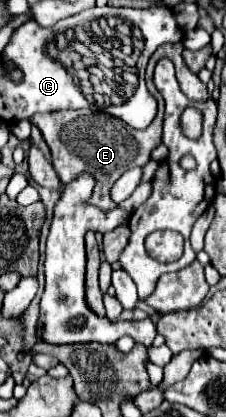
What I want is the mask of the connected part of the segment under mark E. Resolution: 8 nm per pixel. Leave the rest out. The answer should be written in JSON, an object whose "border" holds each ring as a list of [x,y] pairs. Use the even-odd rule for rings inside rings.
{"border":[[[89,107],[79,111],[53,111],[43,115],[33,115],[29,121],[41,129],[53,153],[53,167],[59,179],[63,183],[69,183],[71,179],[75,179],[75,175],[79,175],[79,171],[93,173],[97,185],[93,191],[91,205],[99,209],[115,209],[117,203],[113,203],[109,197],[111,185],[125,173],[125,167],[145,165],[149,161],[151,151],[161,143],[163,119],[155,119],[147,129],[137,131],[133,127],[127,127],[121,119],[115,119],[113,115]],[[81,135],[83,135],[83,147],[81,147]]]}

